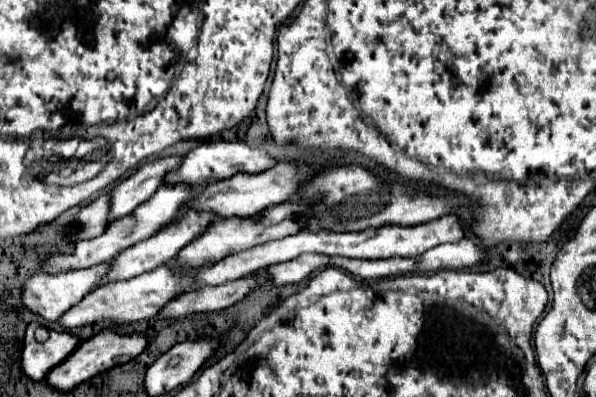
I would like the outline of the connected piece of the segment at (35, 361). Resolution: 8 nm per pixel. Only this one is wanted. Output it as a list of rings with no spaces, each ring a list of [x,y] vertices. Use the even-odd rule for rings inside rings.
[[[32,321],[26,329],[24,337],[24,351],[22,351],[22,371],[34,379],[40,381],[46,377],[48,371],[52,371],[58,363],[66,361],[70,353],[80,345],[80,337],[72,335],[68,331],[50,331],[46,341],[36,341],[34,331],[40,327],[38,321]]]

